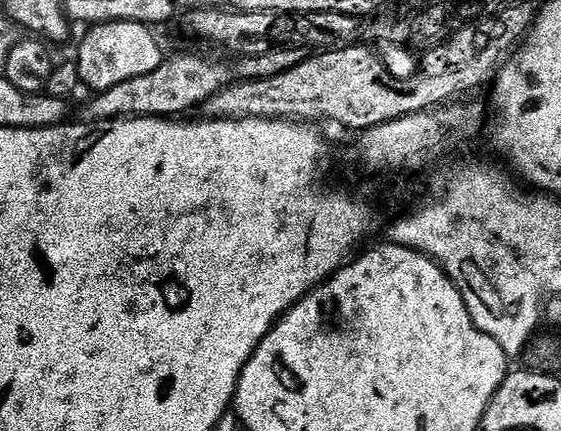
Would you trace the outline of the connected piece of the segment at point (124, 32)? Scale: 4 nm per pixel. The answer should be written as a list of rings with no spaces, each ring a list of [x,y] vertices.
[[[115,21],[114,23],[95,23],[88,28],[89,31],[81,39],[81,44],[77,47],[77,56],[75,62],[79,69],[79,77],[81,78],[81,87],[87,89],[90,87],[90,92],[96,93],[99,91],[106,91],[111,89],[114,85],[120,85],[123,81],[131,81],[131,77],[143,77],[143,73],[155,73],[155,69],[159,69],[159,65],[166,59],[166,52],[161,52],[161,43],[156,39],[154,28],[149,27],[146,23],[136,23],[135,21]]]

